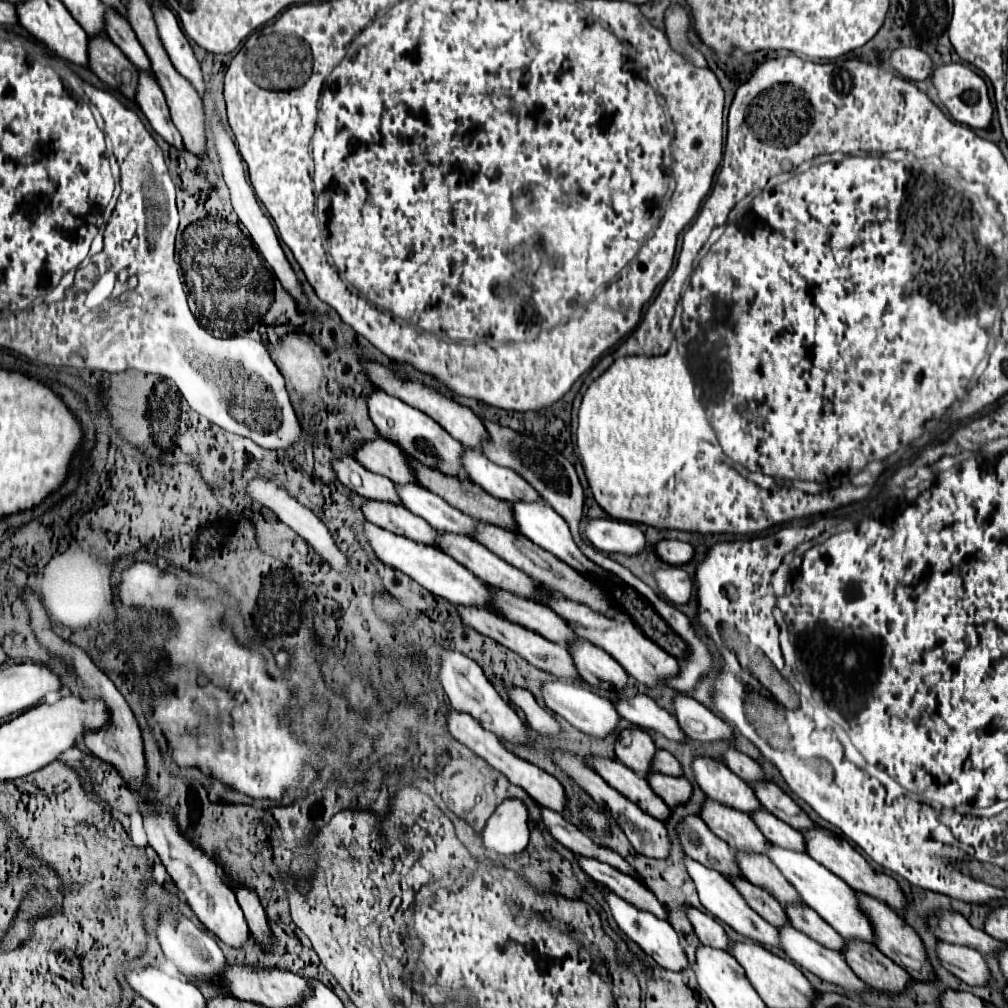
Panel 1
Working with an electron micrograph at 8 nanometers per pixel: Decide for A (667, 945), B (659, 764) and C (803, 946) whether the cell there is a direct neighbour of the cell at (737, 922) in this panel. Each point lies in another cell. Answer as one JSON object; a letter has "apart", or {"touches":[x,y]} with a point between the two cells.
{"A":"apart","B":"apart","C":{"touches":[777,937]}}

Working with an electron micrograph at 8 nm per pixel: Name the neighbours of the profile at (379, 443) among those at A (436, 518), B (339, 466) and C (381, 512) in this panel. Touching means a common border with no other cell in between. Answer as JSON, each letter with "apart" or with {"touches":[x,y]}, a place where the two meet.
{"A":{"touches":[404,483]},"B":{"touches":[372,471]},"C":"apart"}

